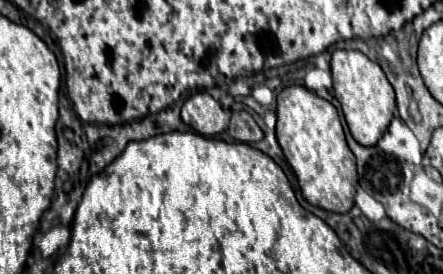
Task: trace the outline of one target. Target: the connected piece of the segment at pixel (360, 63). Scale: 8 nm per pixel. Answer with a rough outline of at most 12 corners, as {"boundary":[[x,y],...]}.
{"boundary":[[332,53],[334,97],[352,137],[376,145],[396,111],[380,65]]}

